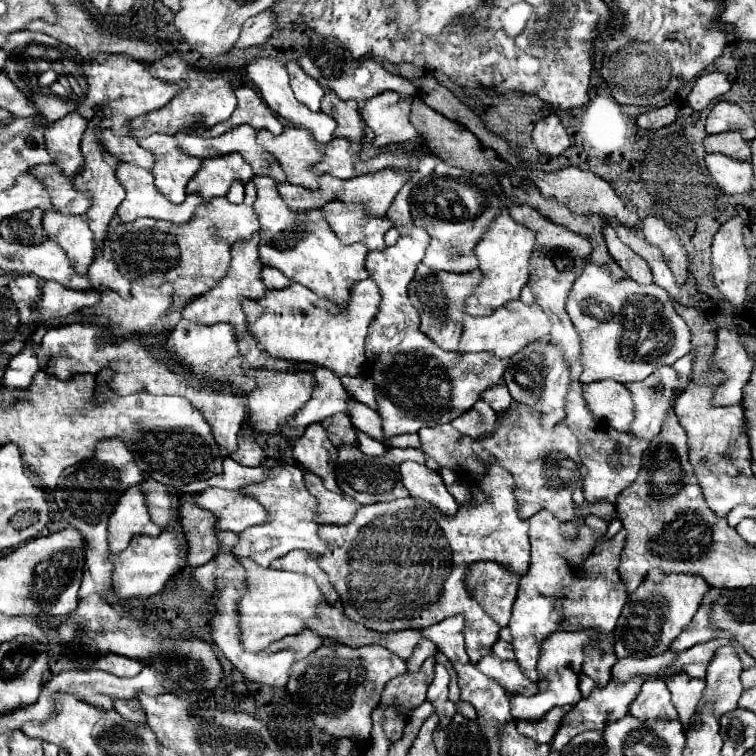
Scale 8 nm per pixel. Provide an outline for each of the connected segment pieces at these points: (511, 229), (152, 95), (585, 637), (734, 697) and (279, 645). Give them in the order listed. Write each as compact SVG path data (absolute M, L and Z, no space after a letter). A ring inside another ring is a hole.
M503 207L501 215L491 223L489 231L475 247L483 281L467 299L467 313L475 317L491 315L491 311L495 311L497 307L503 307L505 303L519 299L521 287L529 281L529 259L533 249L535 249L535 231L515 223L509 215L509 209Z
M15 31L3 49L9 53L9 61L3 71L15 79L15 85L19 85L25 95L31 95L39 113L43 113L49 121L57 121L71 111L91 119L91 115L103 109L101 129L111 129L115 135L127 137L133 135L131 121L135 117L165 107L181 91L177 83L163 83L161 79L155 79L149 71L149 63L135 61L127 55L95 55L87 61L75 49L45 33ZM49 69L59 69L57 79L51 77L51 73L45 73Z
M559 631L551 635L541 647L541 657L539 657L539 693L533 697L521 697L513 695L511 697L511 715L515 719L525 719L525 721L539 721L549 709L561 707L561 705L575 705L581 701L579 697L578 673L581 665L585 661L585 647L597 645L601 653L609 651L613 647L613 637L601 631Z
M729 639L727 645L719 647L707 667L707 689L703 691L703 699L699 707L711 699L715 699L715 715L721 717L727 711L737 709L737 701L743 693L741 687L741 659L737 653L737 641Z
M305 629L303 633L299 635L293 635L293 637L287 637L287 639L281 639L277 643L273 643L269 649L265 649L263 653L275 653L275 651L281 651L281 649L293 649L295 653L299 655L309 655L313 653L317 647L321 645L321 637L319 633L311 631L311 629Z

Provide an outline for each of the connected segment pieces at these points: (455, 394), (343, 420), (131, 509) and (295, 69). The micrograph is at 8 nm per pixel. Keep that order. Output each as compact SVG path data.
M423 155L419 159L415 175L403 185L403 189L395 197L395 203L391 203L387 211L387 217L393 219L395 227L401 231L399 241L391 247L385 247L383 251L369 251L365 263L369 277L379 285L381 291L379 313L369 327L365 343L365 365L375 379L379 415L383 421L385 437L399 433L417 433L421 427L451 423L461 413L469 411L485 389L495 387L505 371L503 361L493 353L457 355L437 347L429 337L419 331L419 315L407 297L407 287L429 245L427 231L417 227L411 219L409 193L417 181L433 173L437 163L439 159L435 155Z
M333 415L331 419L323 421L323 427L327 429L333 445L341 445L341 443L355 445L355 427L349 415Z
M141 483L129 487L109 519L109 551L123 551L133 535L159 535L163 529L151 521Z
M295 61L285 63L285 67L289 71L291 89L293 89L295 97L297 97L297 101L307 105L311 111L319 111L319 101L321 101L325 89L315 79L305 75L305 71Z

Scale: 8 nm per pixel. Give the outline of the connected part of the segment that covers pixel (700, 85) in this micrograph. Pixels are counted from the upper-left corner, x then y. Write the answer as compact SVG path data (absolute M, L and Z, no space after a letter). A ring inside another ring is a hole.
M719 71L703 73L695 81L695 85L693 85L693 89L691 89L689 97L687 97L687 103L695 111L703 111L713 99L721 97L723 93L727 93L729 87L731 87L731 83L729 83L729 79L723 73L719 73Z

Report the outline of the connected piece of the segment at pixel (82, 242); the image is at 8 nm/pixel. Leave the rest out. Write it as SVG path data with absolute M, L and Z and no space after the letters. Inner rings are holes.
M57 211L43 213L43 227L69 255L75 271L87 273L95 257L95 241L85 215L63 215Z

